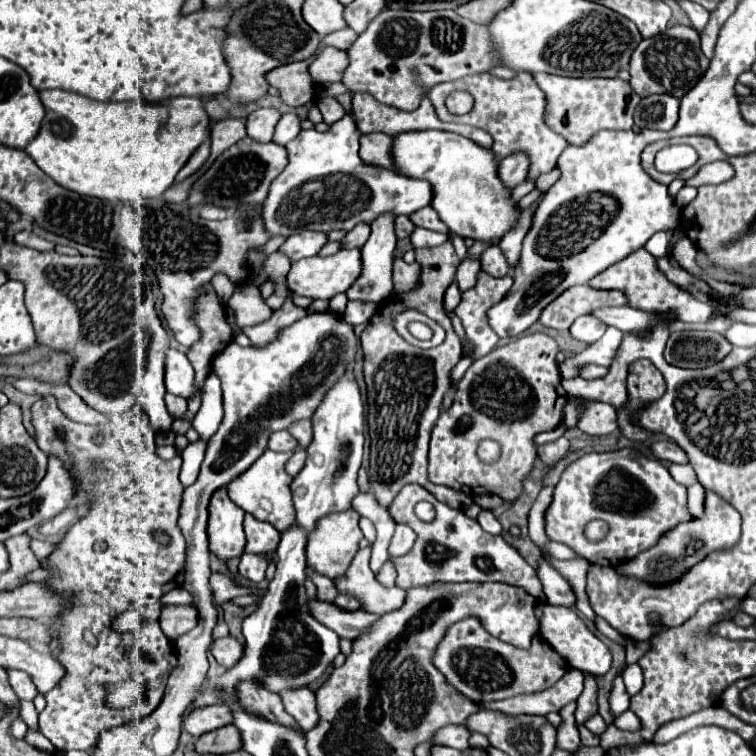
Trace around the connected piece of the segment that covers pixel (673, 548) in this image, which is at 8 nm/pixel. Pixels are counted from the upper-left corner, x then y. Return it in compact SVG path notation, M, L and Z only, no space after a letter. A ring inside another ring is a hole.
M695 483L687 487L687 507L689 513L695 517L693 521L673 527L673 531L669 531L669 535L663 535L653 547L649 547L649 551L643 551L641 555L637 555L637 559L623 563L621 571L637 575L649 583L667 583L681 577L689 567L705 559L711 551L729 549L737 543L741 535L741 515L729 501L719 499L719 495L713 491L707 491L705 495L703 485ZM703 499L705 499L705 511L703 511Z

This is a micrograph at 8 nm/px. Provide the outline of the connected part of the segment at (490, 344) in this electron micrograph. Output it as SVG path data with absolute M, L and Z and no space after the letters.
M481 271L477 285L463 293L461 303L455 309L455 315L461 319L461 325L465 329L465 339L473 345L473 349L463 355L479 359L481 355L487 355L491 349L495 349L499 337L487 323L487 309L499 303L511 285L513 279L509 275L491 277L485 271Z

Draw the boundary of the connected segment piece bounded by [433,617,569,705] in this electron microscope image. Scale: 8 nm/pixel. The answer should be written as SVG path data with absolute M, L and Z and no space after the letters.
M477 617L457 621L449 627L433 653L433 665L445 675L447 683L477 705L547 689L569 669L569 663L565 663L565 659L561 659L539 635L535 635L531 649L519 649L489 635Z

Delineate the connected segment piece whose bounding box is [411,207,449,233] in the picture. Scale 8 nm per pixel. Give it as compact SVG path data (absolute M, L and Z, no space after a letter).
M423 207L421 211L413 213L411 219L417 227L425 227L425 229L439 231L439 233L449 233L449 227L445 227L445 223L439 219L439 215L437 215L437 211L433 211L433 207Z

